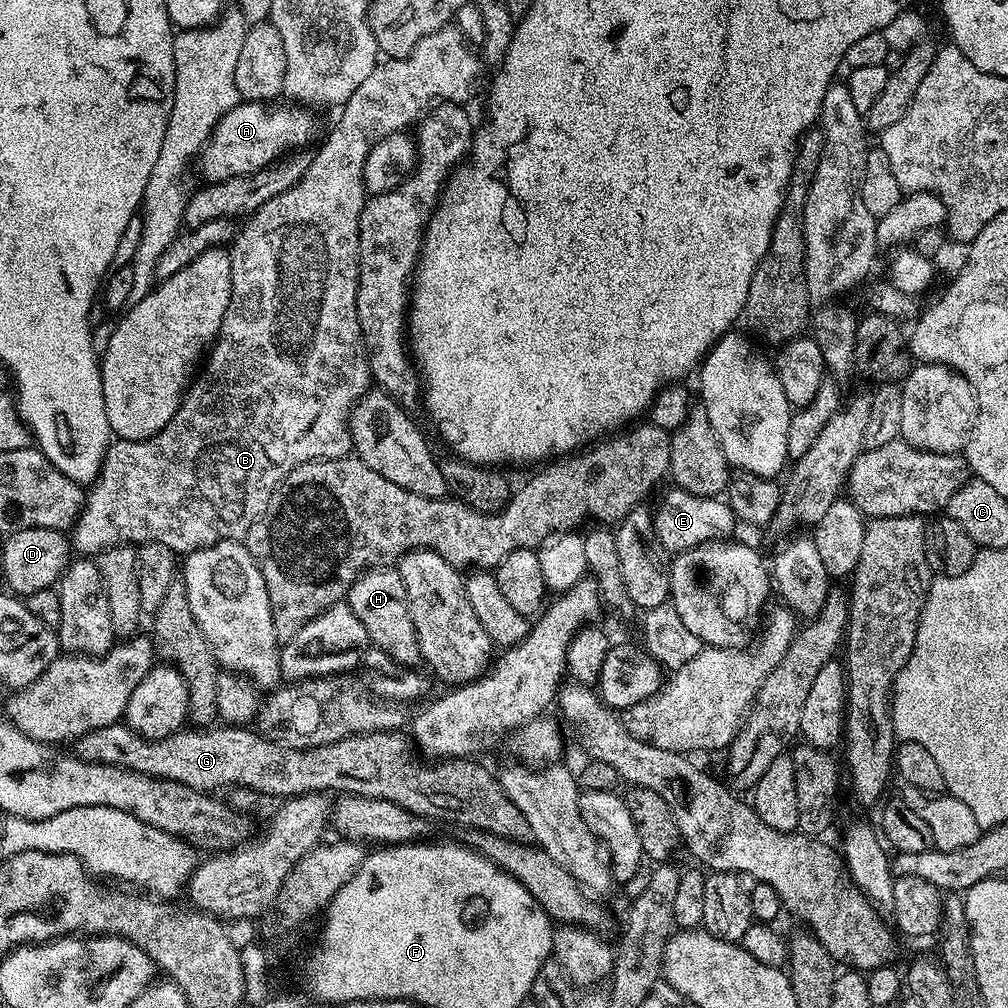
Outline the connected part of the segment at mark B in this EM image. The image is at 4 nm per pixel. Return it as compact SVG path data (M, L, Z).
M445 26L426 34L426 38L419 40L412 53L406 58L401 60L388 58L377 63L370 78L363 79L358 90L354 90L354 94L350 94L350 98L339 109L340 121L329 130L324 145L316 152L316 157L309 164L307 162L300 180L247 217L243 223L245 225L235 233L230 244L228 252L231 258L232 274L230 306L222 318L220 332L207 353L206 363L203 365L204 373L202 373L202 368L199 375L191 381L190 387L184 393L184 399L180 402L180 409L174 414L174 418L170 418L170 422L166 422L166 426L158 434L145 440L116 438L109 443L104 455L104 464L87 489L84 509L81 510L70 532L70 543L81 557L95 558L101 552L119 544L139 546L158 542L162 546L170 546L170 550L174 553L187 554L223 540L243 541L248 535L250 526L266 510L270 498L275 494L281 482L299 464L309 464L312 460L342 460L352 452L352 435L348 429L348 416L352 413L356 401L370 388L368 353L364 351L364 335L358 322L358 306L356 305L358 266L360 265L358 230L366 199L364 191L366 154L370 154L372 147L382 138L395 132L403 132L415 125L420 117L437 102L467 105L467 100L475 94L476 83L480 80L480 64L482 65L482 60L477 49L465 40L456 26Z

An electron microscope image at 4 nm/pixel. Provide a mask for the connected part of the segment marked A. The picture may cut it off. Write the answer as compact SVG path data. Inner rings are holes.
M239 102L221 118L198 155L198 166L200 164L205 181L249 176L263 168L273 167L277 161L289 155L287 152L291 148L300 148L311 142L316 132L316 120L308 113L311 111L304 106L280 103L269 106L264 102Z

